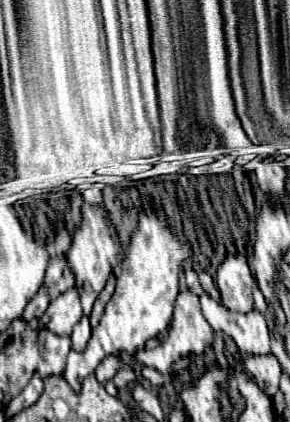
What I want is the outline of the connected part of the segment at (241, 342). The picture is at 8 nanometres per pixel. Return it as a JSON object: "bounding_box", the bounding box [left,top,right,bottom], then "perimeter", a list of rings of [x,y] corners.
{"bounding_box":[200,296,270,354],"perimeter":[[[210,296],[200,298],[202,314],[214,330],[222,330],[238,344],[240,350],[248,354],[268,354],[270,352],[270,336],[266,328],[264,316],[254,308],[246,314],[230,312],[224,306],[218,306]]]}

